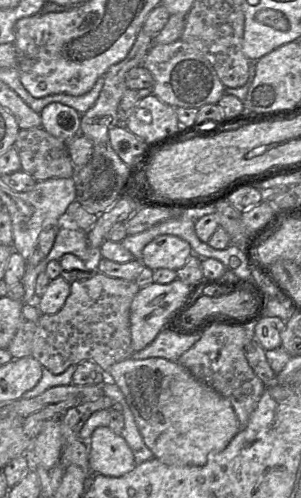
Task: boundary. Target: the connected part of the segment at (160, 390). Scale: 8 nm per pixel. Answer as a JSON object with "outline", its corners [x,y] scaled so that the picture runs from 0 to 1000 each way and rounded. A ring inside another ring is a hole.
{"outline":[[[435,717],[375,731],[359,761],[385,769],[415,795],[458,863],[515,920],[568,936],[671,936],[738,906],[797,865],[794,845],[764,807],[674,765],[641,755],[595,727],[535,717],[449,723]]]}

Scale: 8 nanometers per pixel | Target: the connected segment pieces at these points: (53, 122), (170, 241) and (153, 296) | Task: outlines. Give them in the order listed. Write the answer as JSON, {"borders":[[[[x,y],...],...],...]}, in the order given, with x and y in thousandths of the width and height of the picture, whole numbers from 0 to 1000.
{"borders":[[[[176,205],[146,215],[133,233],[136,255],[219,291],[266,269],[269,229],[233,213]]],[[[528,472],[475,500],[468,526],[478,536],[515,544],[548,538],[588,544],[638,514],[631,490],[581,472]]],[[[585,560],[561,570],[508,566],[458,584],[432,616],[435,691],[445,707],[478,701],[512,685],[522,673],[548,659],[561,633],[605,610],[618,590],[645,570],[621,572]]]]}

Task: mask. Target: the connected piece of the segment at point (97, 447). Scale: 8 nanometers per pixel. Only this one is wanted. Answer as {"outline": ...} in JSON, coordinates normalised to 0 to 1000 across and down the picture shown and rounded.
{"outline":[[[359,855],[322,857],[296,882],[296,930],[309,952],[402,958],[452,936],[419,884]]]}

